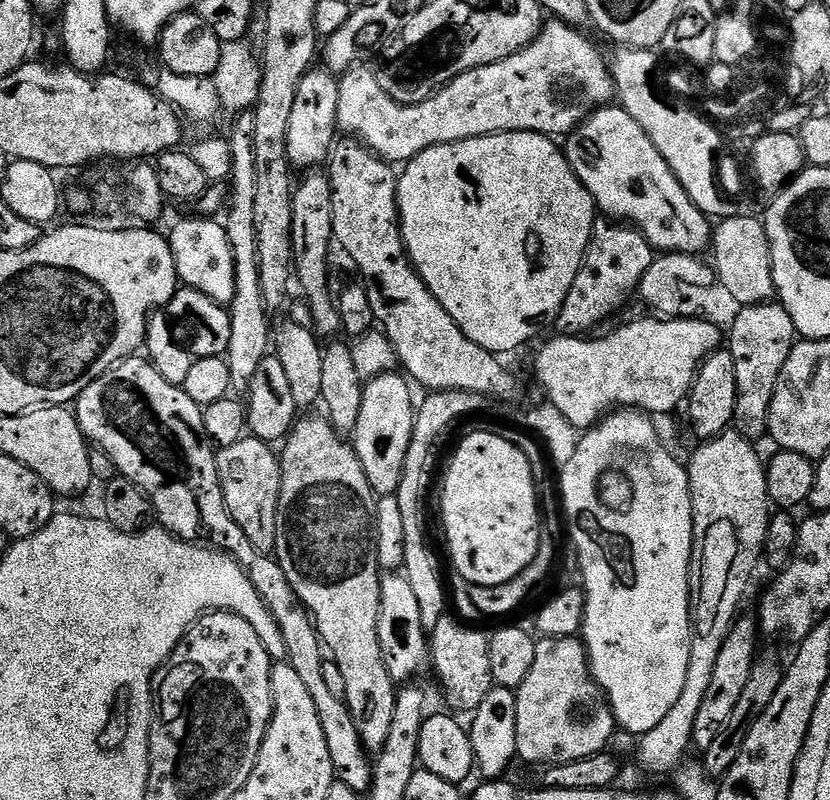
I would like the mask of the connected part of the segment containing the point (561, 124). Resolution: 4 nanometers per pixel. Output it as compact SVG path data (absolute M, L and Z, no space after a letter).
M555 18L549 19L547 23L541 27L537 36L522 50L518 50L498 62L487 64L486 66L478 66L474 70L470 70L466 74L454 78L446 87L439 88L433 96L417 104L399 104L398 102L394 102L394 98L390 98L390 94L386 94L386 90L382 90L379 75L377 75L375 71L367 72L364 66L353 67L339 77L340 89L338 90L337 129L339 129L345 137L359 140L360 143L370 149L375 156L379 156L381 160L387 160L388 163L393 166L403 166L407 164L409 160L413 160L418 154L422 154L422 150L430 150L439 144L462 142L463 140L469 140L475 136L497 136L500 132L541 132L542 135L551 136L553 138L567 137L575 128L579 128L581 123L587 120L589 115L595 112L596 109L611 105L614 100L612 69L609 61L607 59L604 61L604 56L596 49L595 42L587 40L587 38L583 36L584 34L581 29L573 28L570 24L564 24Z

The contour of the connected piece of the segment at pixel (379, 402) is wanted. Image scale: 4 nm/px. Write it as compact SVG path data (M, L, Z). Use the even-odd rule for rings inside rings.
M391 375L379 376L365 383L362 410L358 414L358 426L354 433L356 453L377 497L390 496L398 490L398 482L402 482L406 450L412 437L414 400L412 404L411 398L404 392L395 396L392 393L392 379Z

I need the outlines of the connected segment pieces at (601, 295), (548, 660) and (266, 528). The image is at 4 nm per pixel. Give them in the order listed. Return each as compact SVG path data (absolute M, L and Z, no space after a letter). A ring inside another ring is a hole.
M611 218L597 219L578 278L574 278L574 286L570 286L570 294L566 294L566 302L560 307L559 331L566 336L583 337L591 333L591 328L606 323L627 302L628 295L639 289L643 275L657 257L652 244L633 225Z
M537 639L534 667L526 682L515 689L517 700L517 750L522 761L535 766L565 764L590 758L609 747L618 725L604 691L596 685L583 639Z
M245 435L243 440L234 442L234 446L226 446L216 453L218 478L222 482L222 494L226 498L226 506L242 526L242 534L250 538L254 550L272 556L276 551L276 535L278 534L278 502L282 490L282 474L280 458L273 445L259 440L254 435Z

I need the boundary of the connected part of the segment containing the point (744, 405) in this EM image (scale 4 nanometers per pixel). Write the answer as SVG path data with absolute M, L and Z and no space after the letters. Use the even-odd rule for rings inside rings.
M778 302L766 304L750 304L739 309L740 313L732 320L732 329L726 332L726 348L734 358L734 374L738 382L738 402L734 406L734 428L741 432L747 440L760 442L768 436L768 419L770 418L770 402L774 398L774 386L778 386L778 374L782 374L782 366L786 366L786 358L790 358L790 350L798 343L796 327L786 314L786 310Z

